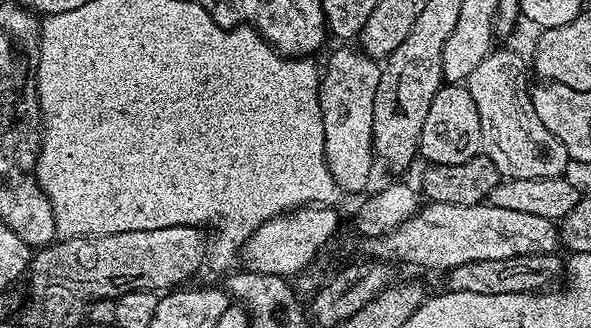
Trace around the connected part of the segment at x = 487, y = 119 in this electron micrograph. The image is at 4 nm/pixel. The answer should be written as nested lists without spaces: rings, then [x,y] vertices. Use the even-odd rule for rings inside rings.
[[[493,50],[488,57],[478,66],[478,74],[482,76],[482,104],[478,106],[478,112],[482,112],[480,119],[480,142],[486,142],[482,149],[483,155],[498,166],[501,177],[517,180],[518,178],[554,178],[562,176],[570,159],[566,146],[546,130],[542,118],[538,118],[538,110],[534,110],[532,98],[529,92],[530,84],[527,84],[530,72],[529,65],[520,56],[512,52],[499,52]]]

